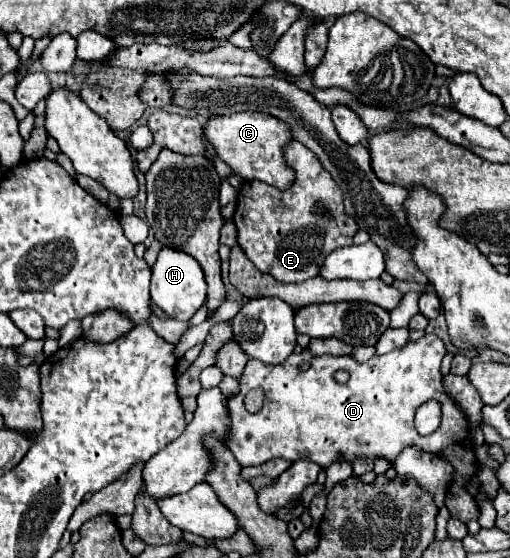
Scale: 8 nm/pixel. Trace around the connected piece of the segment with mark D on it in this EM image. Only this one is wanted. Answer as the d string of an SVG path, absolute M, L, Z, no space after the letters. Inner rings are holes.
M426 333L418 341L408 341L406 347L396 349L386 355L380 355L380 357L374 355L366 363L356 363L352 357L334 357L334 355L316 357L316 355L310 355L308 349L304 349L302 353L292 353L286 359L286 363L278 363L278 365L264 365L258 359L250 359L244 369L244 375L240 379L240 393L236 397L228 399L230 431L226 435L226 445L234 453L234 457L238 459L238 463L242 467L262 465L274 457L280 457L286 461L310 459L310 461L318 463L322 469L330 467L338 459L338 455L344 455L348 461L354 461L356 457L368 457L368 459L384 457L390 461L390 459L396 459L398 453L406 445L414 445L414 447L420 447L422 451L438 453L454 467L454 483L450 485L448 497L446 497L446 507L450 509L450 513L464 523L470 519L478 519L480 509L476 505L476 499L466 491L466 481L472 475L476 475L480 467L478 467L478 461L476 461L476 455L472 449L470 433L466 429L468 421L462 415L462 411L454 405L454 401L442 391L440 363L442 363L444 355L446 355L446 347L444 347L442 339L434 333ZM300 361L308 361L310 369L300 371L298 369ZM338 369L346 369L350 373L348 383L340 385L334 379L334 373ZM256 387L262 387L266 391L266 399L264 399L264 407L256 415L250 415L244 409L244 395ZM430 399L434 399L442 405L442 423L432 435L420 435L414 427L414 413L422 403L426 403Z

